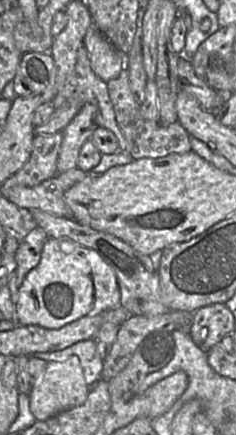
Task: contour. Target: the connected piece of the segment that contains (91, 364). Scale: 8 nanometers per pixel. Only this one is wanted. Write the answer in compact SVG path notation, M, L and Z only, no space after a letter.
M91 339L79 341L65 349L54 352L37 352L30 357L36 357L45 361L64 362L72 355L80 360L85 382L88 386L94 385L101 379L103 360L101 359L95 341Z

